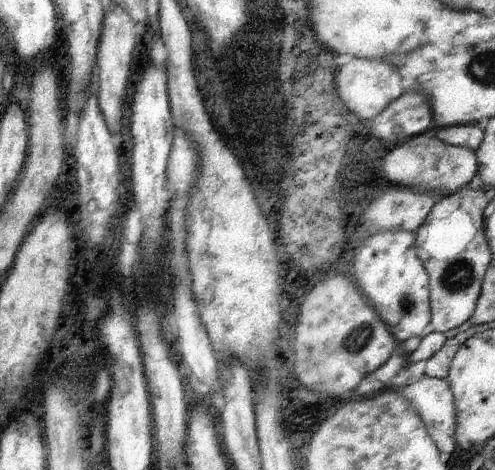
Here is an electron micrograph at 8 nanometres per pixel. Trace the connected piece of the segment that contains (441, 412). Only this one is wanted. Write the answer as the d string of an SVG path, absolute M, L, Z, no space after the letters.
M423 376L417 382L410 384L400 390L404 400L412 404L412 408L418 412L422 418L430 438L436 442L436 446L441 452L452 453L456 450L456 404L454 403L454 394L452 388L446 379L438 379Z

